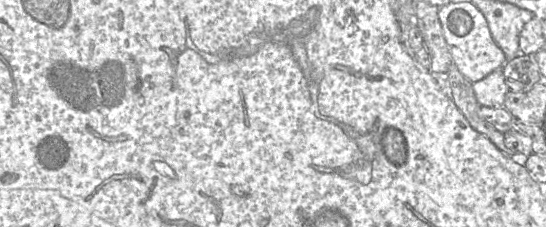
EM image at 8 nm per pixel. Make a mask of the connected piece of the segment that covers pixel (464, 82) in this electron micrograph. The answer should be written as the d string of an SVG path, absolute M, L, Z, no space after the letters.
M453 60L448 71L448 81L450 96L470 126L485 135L505 156L512 157L514 152L506 147L504 133L496 130L479 116L480 105L475 98L472 83L460 73Z

